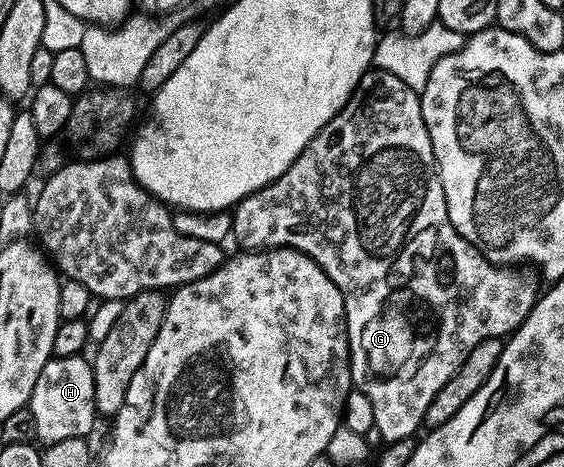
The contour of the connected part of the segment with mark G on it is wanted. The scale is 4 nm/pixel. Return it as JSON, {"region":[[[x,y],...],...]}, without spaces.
{"region":[[[372,68],[359,81],[359,86],[351,92],[351,98],[345,103],[345,107],[336,117],[329,119],[325,127],[315,138],[297,155],[297,159],[285,171],[285,175],[278,177],[273,183],[269,183],[264,189],[257,190],[253,195],[241,199],[234,206],[230,214],[233,241],[239,244],[238,248],[243,251],[262,251],[265,249],[296,249],[307,253],[318,265],[326,271],[329,279],[341,291],[343,306],[347,316],[347,342],[351,352],[351,383],[358,392],[369,395],[369,403],[373,403],[373,419],[375,420],[374,432],[383,436],[384,442],[415,437],[423,425],[423,416],[433,403],[433,395],[449,383],[451,376],[465,363],[465,355],[481,339],[490,337],[506,338],[518,329],[519,324],[526,319],[529,311],[535,305],[537,292],[531,281],[526,281],[516,270],[511,267],[494,265],[489,259],[477,251],[458,233],[451,225],[449,211],[445,203],[445,195],[441,187],[439,169],[435,166],[433,147],[429,139],[429,131],[423,122],[423,112],[419,102],[420,94],[410,89],[397,75],[389,75],[384,69]]]}

